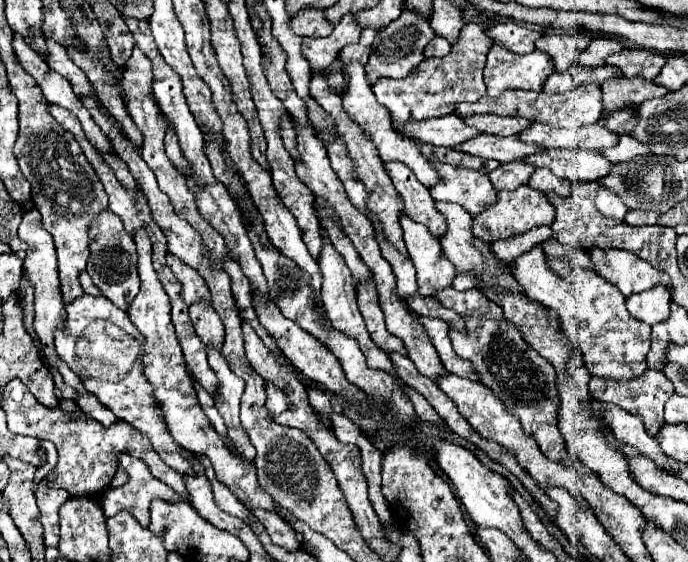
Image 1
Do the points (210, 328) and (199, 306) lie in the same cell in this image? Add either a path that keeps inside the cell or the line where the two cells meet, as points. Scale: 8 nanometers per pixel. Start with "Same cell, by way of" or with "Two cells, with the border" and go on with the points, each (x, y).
Same cell, by way of (206, 317)

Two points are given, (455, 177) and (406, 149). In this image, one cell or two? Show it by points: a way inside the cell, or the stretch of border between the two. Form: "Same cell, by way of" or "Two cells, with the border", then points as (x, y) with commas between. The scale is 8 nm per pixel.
Two cells, with the border (413, 139), (420, 148), (422, 155), (432, 164), (432, 167), (439, 175), (438, 183), (429, 188)

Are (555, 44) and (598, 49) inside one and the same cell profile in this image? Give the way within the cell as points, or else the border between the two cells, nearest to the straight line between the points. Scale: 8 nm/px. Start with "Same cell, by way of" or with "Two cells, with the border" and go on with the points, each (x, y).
Two cells, with the border (577, 62), (577, 60), (580, 58), (580, 55), (586, 50), (586, 47), (588, 47), (588, 45), (592, 42), (593, 37)

